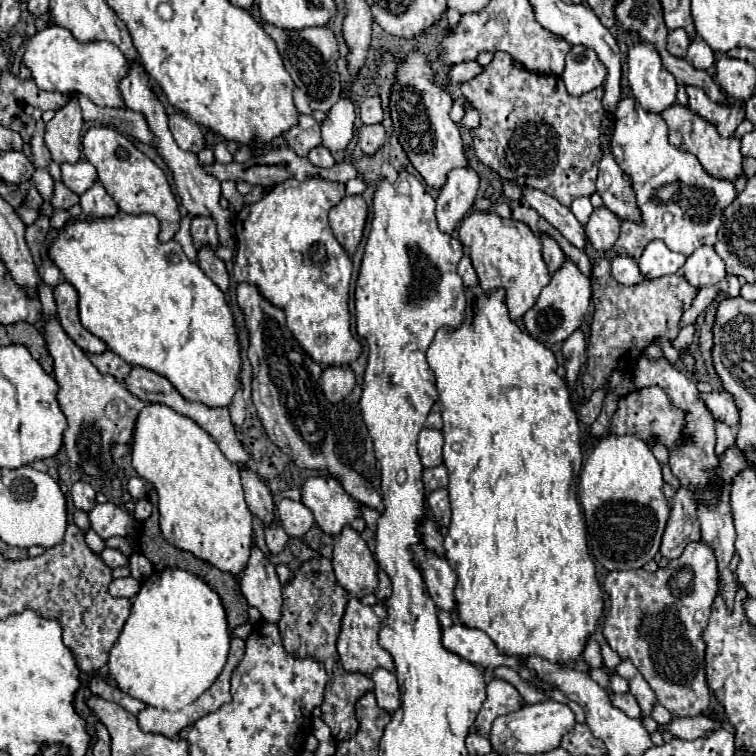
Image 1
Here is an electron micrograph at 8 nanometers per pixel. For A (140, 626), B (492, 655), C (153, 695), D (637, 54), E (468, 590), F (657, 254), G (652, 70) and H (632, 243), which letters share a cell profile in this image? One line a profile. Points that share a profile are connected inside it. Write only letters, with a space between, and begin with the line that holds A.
A C
B
D G
E
F
H

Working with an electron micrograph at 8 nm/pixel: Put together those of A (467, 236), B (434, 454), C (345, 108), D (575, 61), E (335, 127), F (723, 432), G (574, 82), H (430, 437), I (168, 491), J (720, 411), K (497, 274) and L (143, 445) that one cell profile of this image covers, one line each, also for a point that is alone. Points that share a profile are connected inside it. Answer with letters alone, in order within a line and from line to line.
A K
B H
C E
D G
F
I L
J

